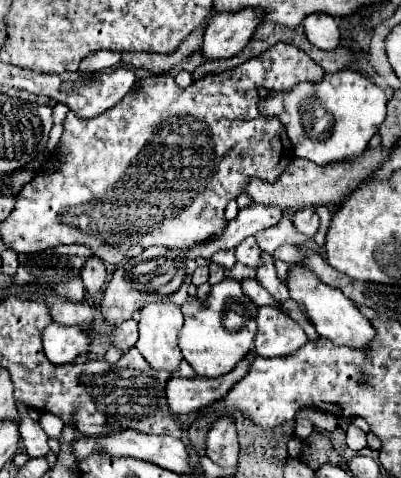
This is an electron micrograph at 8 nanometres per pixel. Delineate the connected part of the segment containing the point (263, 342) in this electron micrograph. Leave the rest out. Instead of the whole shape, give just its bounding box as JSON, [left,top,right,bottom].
[254,306,308,358]

